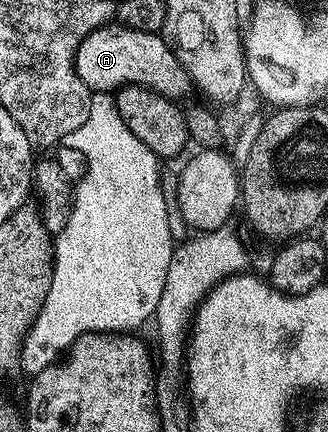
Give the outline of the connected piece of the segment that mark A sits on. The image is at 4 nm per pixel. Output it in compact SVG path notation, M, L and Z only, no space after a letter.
M120 25L100 27L86 37L77 50L77 72L89 87L90 92L93 93L113 93L130 83L134 83L140 87L149 87L167 99L181 101L181 98L188 93L189 87L191 88L189 75L183 69L181 62L178 61L176 51L160 34L133 31L130 27Z

